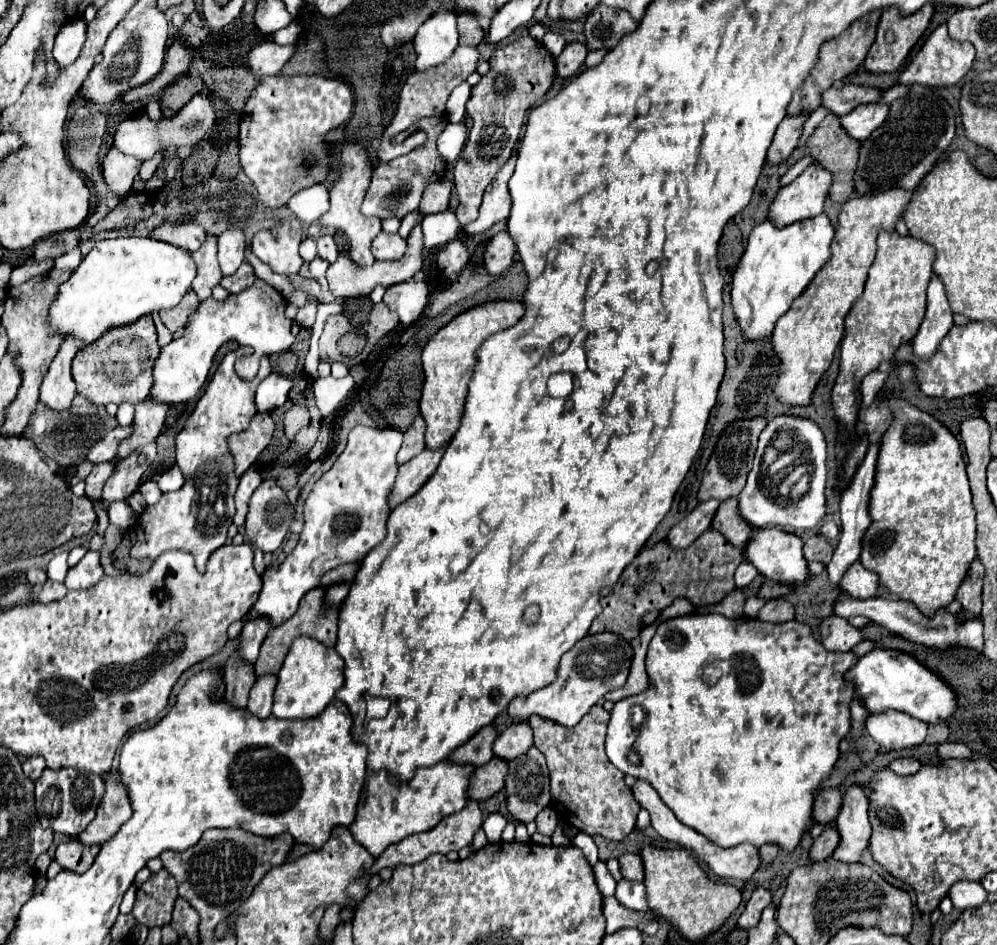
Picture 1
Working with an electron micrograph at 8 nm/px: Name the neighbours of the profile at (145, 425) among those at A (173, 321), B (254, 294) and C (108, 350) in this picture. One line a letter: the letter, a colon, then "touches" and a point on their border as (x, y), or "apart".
A: apart
B: touches (159, 402)
C: touches (142, 400)

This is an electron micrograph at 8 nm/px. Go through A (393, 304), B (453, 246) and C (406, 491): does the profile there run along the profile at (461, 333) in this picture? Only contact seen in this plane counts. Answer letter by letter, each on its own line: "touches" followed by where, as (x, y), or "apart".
A: apart
B: apart
C: touches (434, 450)

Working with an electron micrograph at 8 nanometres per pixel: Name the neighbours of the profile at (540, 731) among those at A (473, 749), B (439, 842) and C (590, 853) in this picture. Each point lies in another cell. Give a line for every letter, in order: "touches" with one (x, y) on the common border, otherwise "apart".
A: apart
B: apart
C: touches (586, 833)

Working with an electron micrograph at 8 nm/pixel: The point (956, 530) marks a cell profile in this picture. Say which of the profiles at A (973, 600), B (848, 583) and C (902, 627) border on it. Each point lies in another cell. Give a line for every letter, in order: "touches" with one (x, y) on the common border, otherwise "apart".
A: touches (964, 577)
B: touches (872, 571)
C: touches (920, 611)

